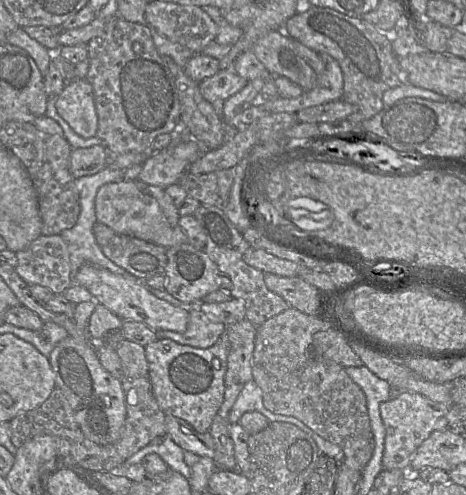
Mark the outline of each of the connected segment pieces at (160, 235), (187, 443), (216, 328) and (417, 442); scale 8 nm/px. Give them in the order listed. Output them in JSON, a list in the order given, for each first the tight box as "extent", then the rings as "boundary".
[{"extent":[95,179,188,248],"boundary":[[[139,179],[111,182],[101,186],[95,197],[97,221],[114,231],[166,248],[187,243],[188,238],[179,224],[178,207],[164,189]]]},{"extent":[165,414,214,457],"boundary":[[[166,414],[165,427],[167,434],[184,451],[200,457],[214,457],[214,440],[209,432],[199,433],[186,421]]]},{"extent":[155,306,225,348],"boundary":[[[195,306],[189,311],[190,320],[184,333],[169,330],[155,331],[158,339],[171,339],[178,344],[195,348],[209,348],[225,333],[225,325],[215,322]]]},{"extent":[380,391,449,470],"boundary":[[[403,391],[398,397],[383,402],[380,414],[386,430],[382,466],[385,470],[408,470],[414,452],[436,430],[448,429],[449,406],[428,399],[412,391]]]}]

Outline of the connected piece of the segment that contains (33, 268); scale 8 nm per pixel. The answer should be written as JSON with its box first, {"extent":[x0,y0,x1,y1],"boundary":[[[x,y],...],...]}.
{"extent":[14,234,72,294],"boundary":[[[59,234],[50,236],[40,235],[24,249],[16,252],[16,255],[18,263],[14,269],[27,284],[47,287],[54,294],[64,294],[72,285],[68,247]]]}

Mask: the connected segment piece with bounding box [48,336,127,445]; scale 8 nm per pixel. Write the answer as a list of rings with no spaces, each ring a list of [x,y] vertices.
[[[68,336],[51,351],[48,360],[60,388],[73,410],[74,419],[84,436],[98,445],[116,442],[126,419],[126,405],[121,381],[106,371],[90,342]]]

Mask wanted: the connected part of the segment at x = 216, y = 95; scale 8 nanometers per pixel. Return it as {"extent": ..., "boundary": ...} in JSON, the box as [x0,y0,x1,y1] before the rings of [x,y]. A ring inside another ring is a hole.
{"extent":[199,63,248,104],"boundary":[[[232,63],[227,70],[220,70],[217,74],[199,83],[202,96],[212,104],[223,104],[229,97],[243,89],[248,81],[239,76]]]}

